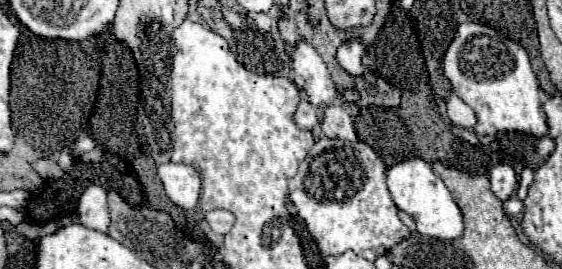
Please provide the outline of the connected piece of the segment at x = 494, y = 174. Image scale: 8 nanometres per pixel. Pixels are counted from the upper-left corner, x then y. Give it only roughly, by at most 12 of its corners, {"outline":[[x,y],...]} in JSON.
{"outline":[[511,166],[489,170],[491,190],[499,200],[509,200],[517,188]]}

